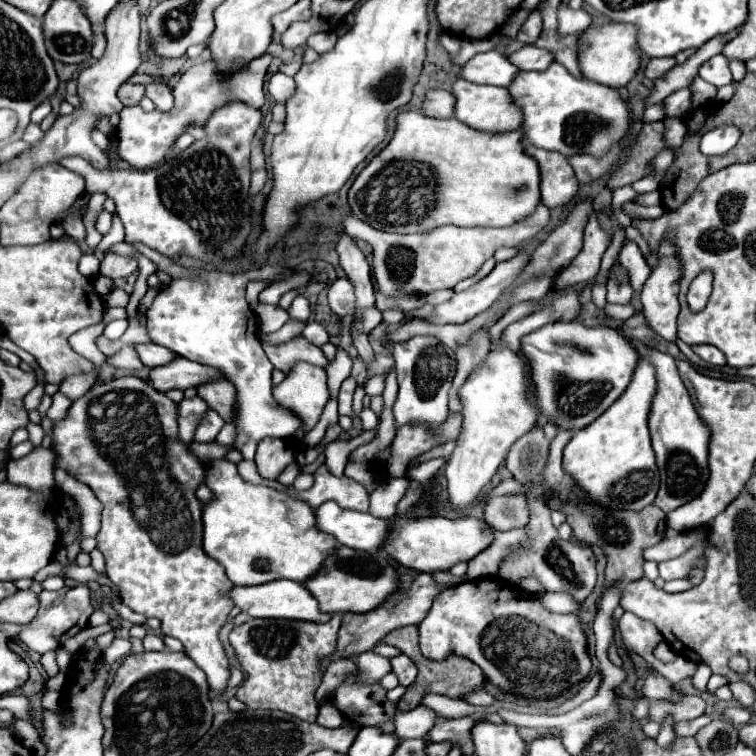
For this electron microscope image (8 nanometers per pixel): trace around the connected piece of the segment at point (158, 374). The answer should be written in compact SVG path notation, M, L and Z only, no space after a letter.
M176 357L168 365L162 365L162 367L152 367L148 373L148 381L152 383L156 391L188 389L188 387L196 387L200 383L206 383L218 377L222 377L220 371L206 365L198 365L184 357Z

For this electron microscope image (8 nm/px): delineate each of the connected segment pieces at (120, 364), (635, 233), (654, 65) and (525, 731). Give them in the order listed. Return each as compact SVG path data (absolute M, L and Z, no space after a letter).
M128 345L128 347L124 347L122 351L118 351L116 355L108 357L106 363L112 365L112 367L116 367L116 369L142 369L144 365L140 365L140 361L138 361L136 357L138 357L138 355L134 353L134 347Z
M631 225L626 227L626 238L628 240L636 242L638 244L638 246L640 247L642 254L644 256L646 256L646 255L648 255L648 253L650 253L648 244L646 243L646 241L643 239L640 232L635 227L633 227Z
M662 57L662 59L650 59L648 61L648 65L646 65L646 69L644 69L644 75L648 77L648 79L658 79L658 77L662 77L668 69L672 69L676 65L676 59L674 57Z
M518 727L518 733L524 741L532 743L540 737L556 737L556 739L562 739L562 733L558 729L530 729L530 727Z

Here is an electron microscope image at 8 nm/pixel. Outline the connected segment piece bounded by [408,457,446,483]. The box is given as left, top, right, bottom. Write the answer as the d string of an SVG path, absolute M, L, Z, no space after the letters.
M436 458L421 463L408 472L408 477L424 483L436 475L437 471L446 462L445 458Z

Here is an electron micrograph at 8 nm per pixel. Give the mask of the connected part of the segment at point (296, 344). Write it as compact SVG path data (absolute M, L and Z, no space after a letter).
M294 337L288 343L282 343L276 347L264 345L264 351L266 351L270 363L276 369L280 369L284 375L288 375L298 361L304 361L304 363L310 363L316 367L326 367L330 363L326 359L326 355L322 353L322 349L308 343L304 337Z

